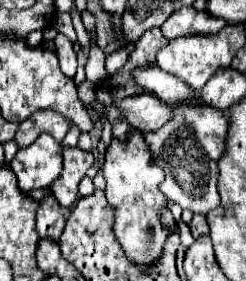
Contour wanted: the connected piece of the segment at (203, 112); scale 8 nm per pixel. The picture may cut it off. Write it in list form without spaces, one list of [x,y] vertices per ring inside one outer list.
[[[171,105],[173,117],[157,131],[141,131],[145,145],[149,147],[155,163],[163,169],[165,181],[161,183],[161,193],[189,209],[193,213],[209,213],[219,207],[217,193],[217,161],[225,151],[227,135],[227,113],[209,105]]]

